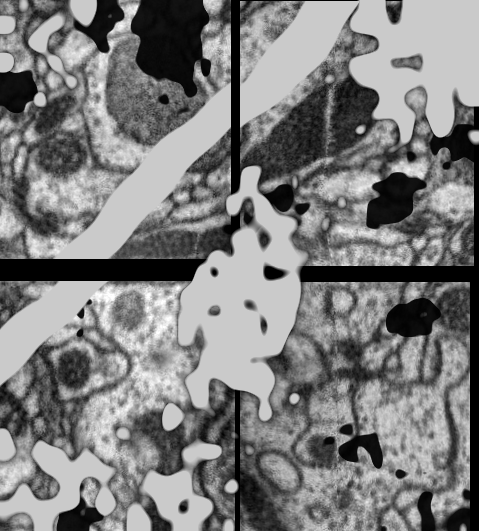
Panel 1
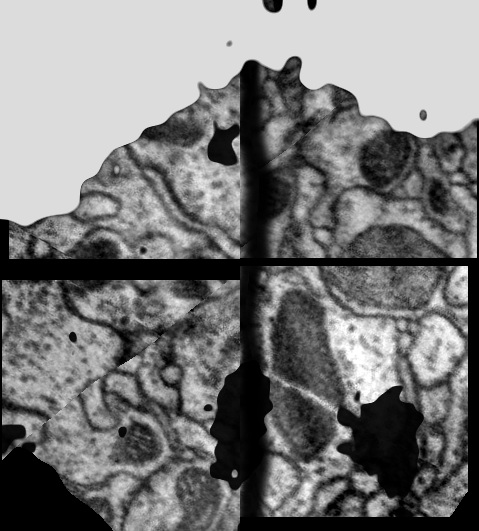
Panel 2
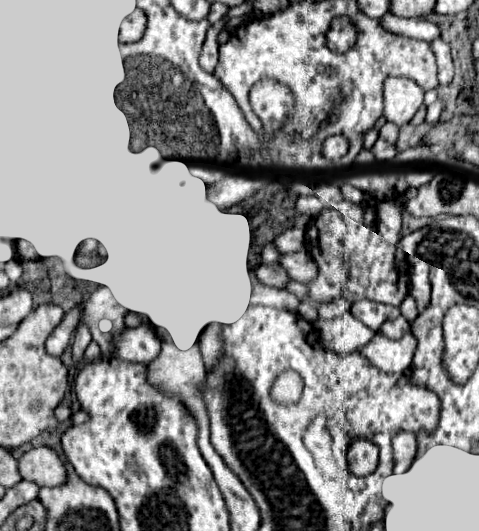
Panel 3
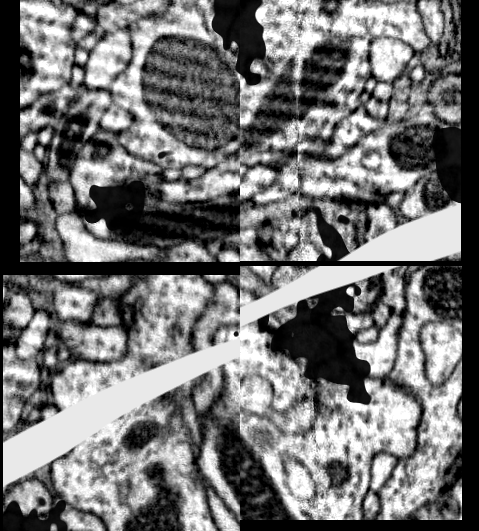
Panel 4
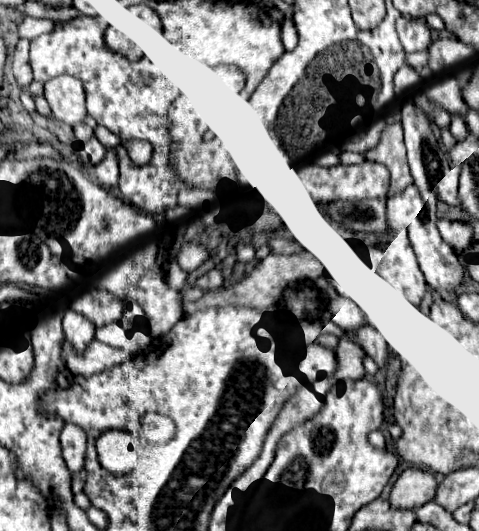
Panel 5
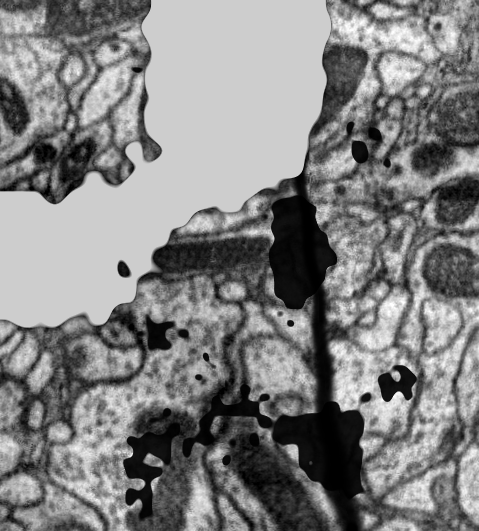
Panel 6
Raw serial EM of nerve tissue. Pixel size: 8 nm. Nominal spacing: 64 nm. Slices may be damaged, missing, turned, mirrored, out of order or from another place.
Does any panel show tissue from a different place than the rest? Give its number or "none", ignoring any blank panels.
none

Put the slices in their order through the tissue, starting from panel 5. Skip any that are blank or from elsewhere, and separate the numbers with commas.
5, 3, 4, 6, 1, 2

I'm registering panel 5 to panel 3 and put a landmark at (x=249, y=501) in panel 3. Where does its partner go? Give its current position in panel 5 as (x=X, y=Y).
(x=219, y=511)

